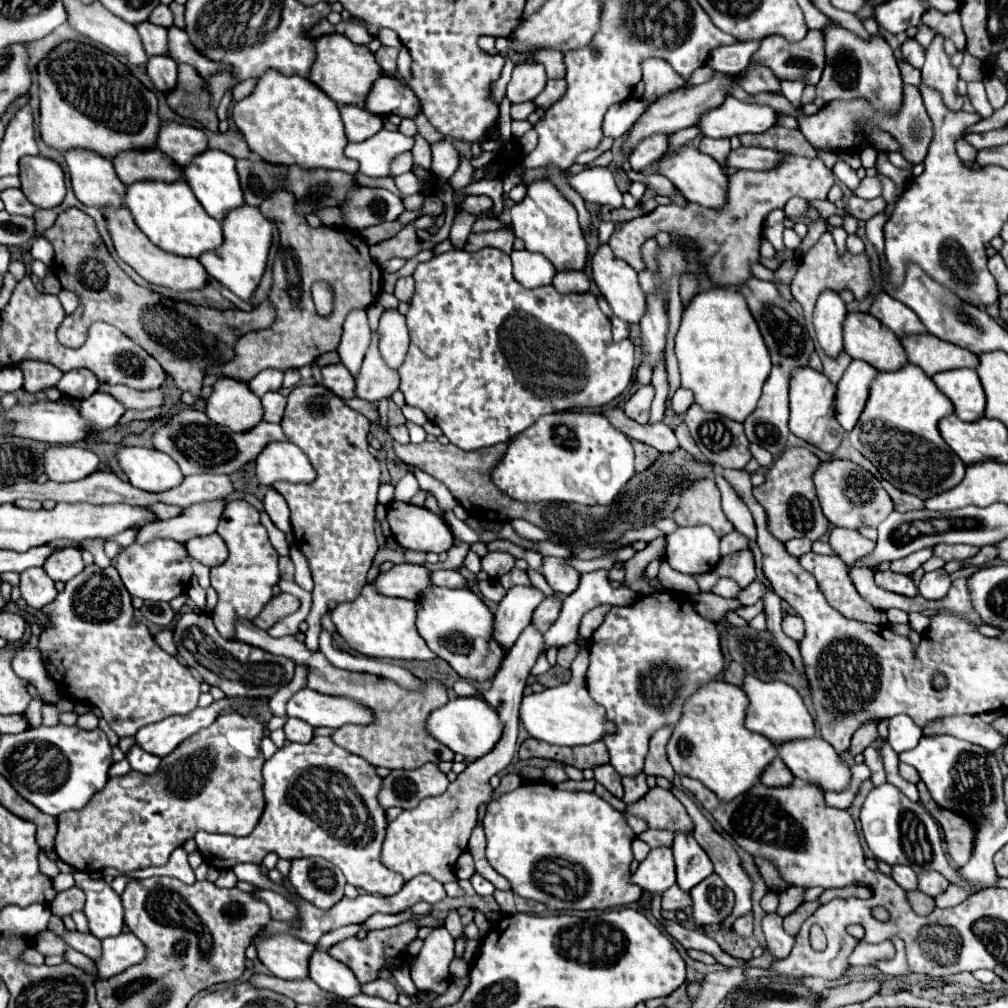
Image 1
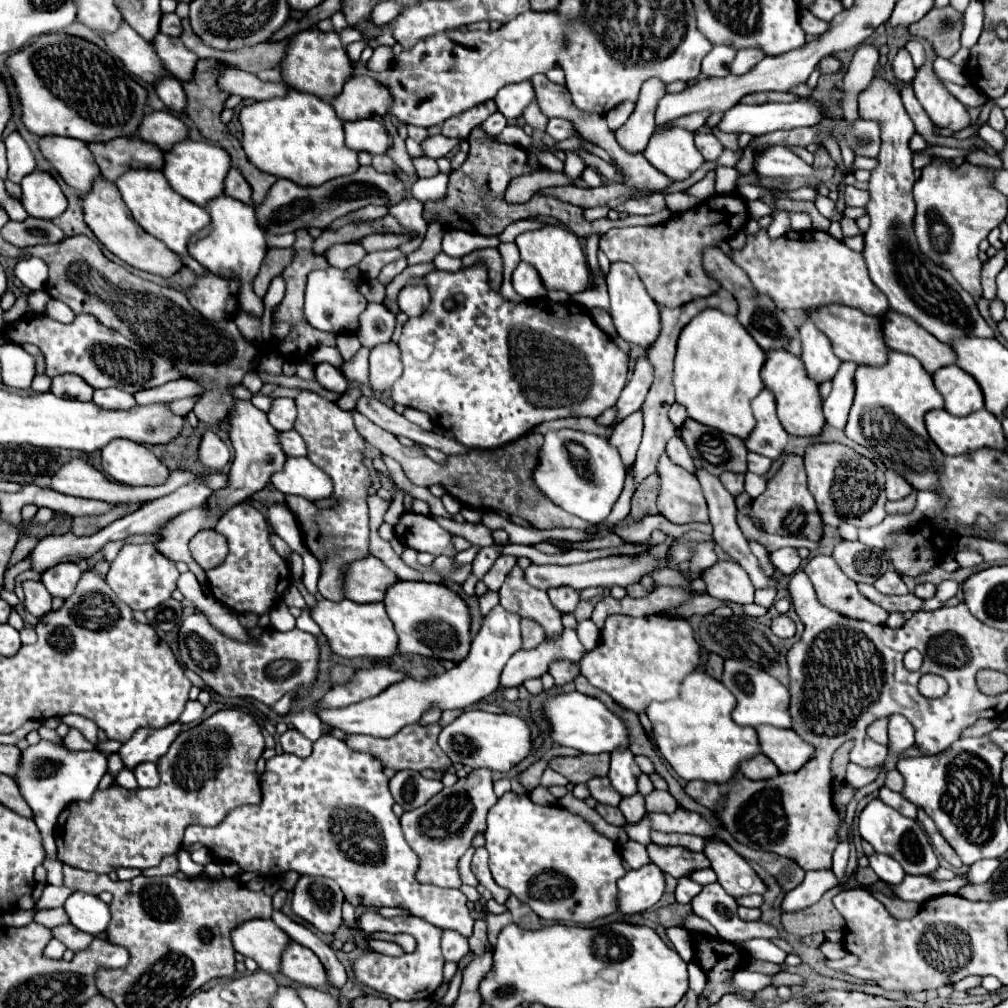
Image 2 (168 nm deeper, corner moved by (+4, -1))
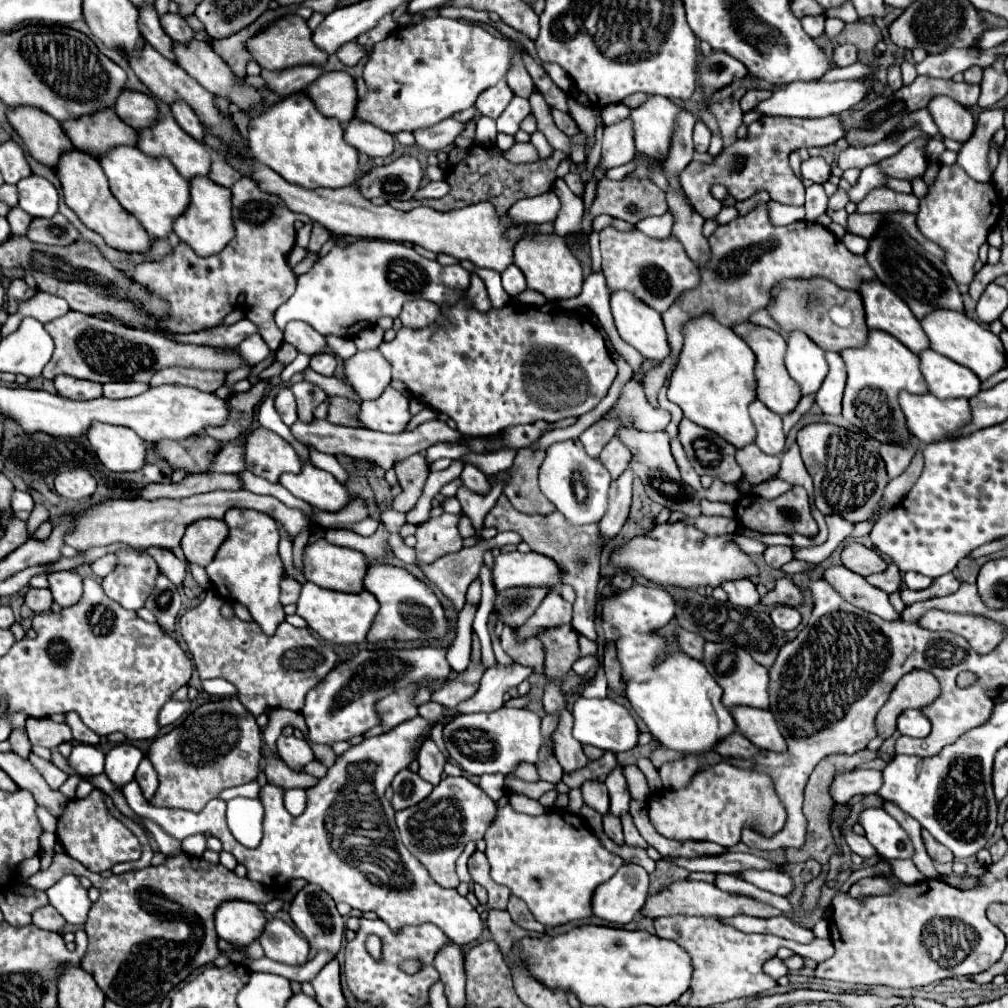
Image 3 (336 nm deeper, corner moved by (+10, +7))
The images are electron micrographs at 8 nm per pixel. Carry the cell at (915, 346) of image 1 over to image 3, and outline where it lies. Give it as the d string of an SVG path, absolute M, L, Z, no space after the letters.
M879 280L863 284L861 298L865 304L869 330L889 332L915 354L929 348L929 338L923 332L919 320L915 320L907 304L903 304L903 300L899 300L899 296L895 296L893 292L887 292L887 288L879 284Z

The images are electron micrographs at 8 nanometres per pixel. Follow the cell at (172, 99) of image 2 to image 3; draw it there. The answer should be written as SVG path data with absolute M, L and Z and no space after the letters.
M173 102L171 112L173 112L173 118L179 122L179 126L185 132L191 132L193 138L199 138L199 142L203 142L203 128L199 124L199 118L191 110L191 106L187 106L183 102Z

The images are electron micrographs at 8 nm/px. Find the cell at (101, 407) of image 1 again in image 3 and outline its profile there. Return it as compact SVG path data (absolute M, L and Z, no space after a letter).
M107 382L103 384L103 396L105 398L131 398L141 392L145 392L149 384L139 382Z

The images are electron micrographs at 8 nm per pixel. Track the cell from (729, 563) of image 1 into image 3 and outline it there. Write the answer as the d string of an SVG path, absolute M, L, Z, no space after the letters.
M745 578L727 580L721 584L721 588L727 592L729 602L733 602L737 606L751 608L751 606L759 604L759 592L751 580L745 580Z

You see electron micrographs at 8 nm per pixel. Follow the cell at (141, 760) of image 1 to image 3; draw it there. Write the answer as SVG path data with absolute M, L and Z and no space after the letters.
M143 758L139 768L137 768L137 774L135 774L135 780L137 784L141 786L141 792L147 800L151 800L151 796L155 794L155 788L157 788L157 772L153 768L153 764L149 762L149 758Z

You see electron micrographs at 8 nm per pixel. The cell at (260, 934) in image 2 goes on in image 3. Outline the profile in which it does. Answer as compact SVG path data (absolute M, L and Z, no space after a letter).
M231 900L221 904L215 912L215 928L219 926L219 938L235 946L249 946L251 942L259 940L265 924L265 912L251 902Z

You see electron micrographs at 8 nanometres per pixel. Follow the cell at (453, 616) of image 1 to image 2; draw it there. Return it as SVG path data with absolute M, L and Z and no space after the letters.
M397 580L397 584L391 584L389 592L385 594L383 604L395 624L399 638L397 650L401 654L433 656L453 662L459 662L469 654L469 608L453 590L445 588L443 584Z

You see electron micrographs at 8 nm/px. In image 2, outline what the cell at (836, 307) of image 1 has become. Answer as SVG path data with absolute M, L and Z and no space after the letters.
M807 320L799 328L799 338L801 338L801 350L803 350L801 360L807 376L817 384L833 380L841 360L833 354L831 342L823 336L823 332L813 328L813 322Z

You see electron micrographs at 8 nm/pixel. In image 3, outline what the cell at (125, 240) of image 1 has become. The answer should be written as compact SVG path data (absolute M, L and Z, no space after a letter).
M71 150L67 156L63 156L63 162L59 162L59 168L55 168L55 174L61 180L67 206L79 216L79 220L87 228L101 234L111 248L123 252L139 252L139 254L147 254L151 250L151 242L153 242L151 236L111 194L107 176L97 158L87 156L85 152L79 150Z

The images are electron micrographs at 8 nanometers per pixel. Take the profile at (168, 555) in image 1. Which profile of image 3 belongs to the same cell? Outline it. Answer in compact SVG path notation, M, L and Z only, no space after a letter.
M119 548L117 566L103 578L105 594L127 610L139 610L161 574L157 562L143 548Z

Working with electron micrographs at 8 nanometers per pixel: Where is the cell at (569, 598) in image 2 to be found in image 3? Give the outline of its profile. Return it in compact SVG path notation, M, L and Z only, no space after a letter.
M549 590L535 614L519 628L519 638L535 636L539 628L545 626L559 626L571 622L571 604L561 598L557 590Z

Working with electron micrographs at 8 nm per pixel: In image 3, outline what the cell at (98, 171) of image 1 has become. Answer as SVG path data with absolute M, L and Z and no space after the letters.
M9 108L7 118L23 138L29 154L49 168L55 168L61 156L73 150L61 124L37 108Z

